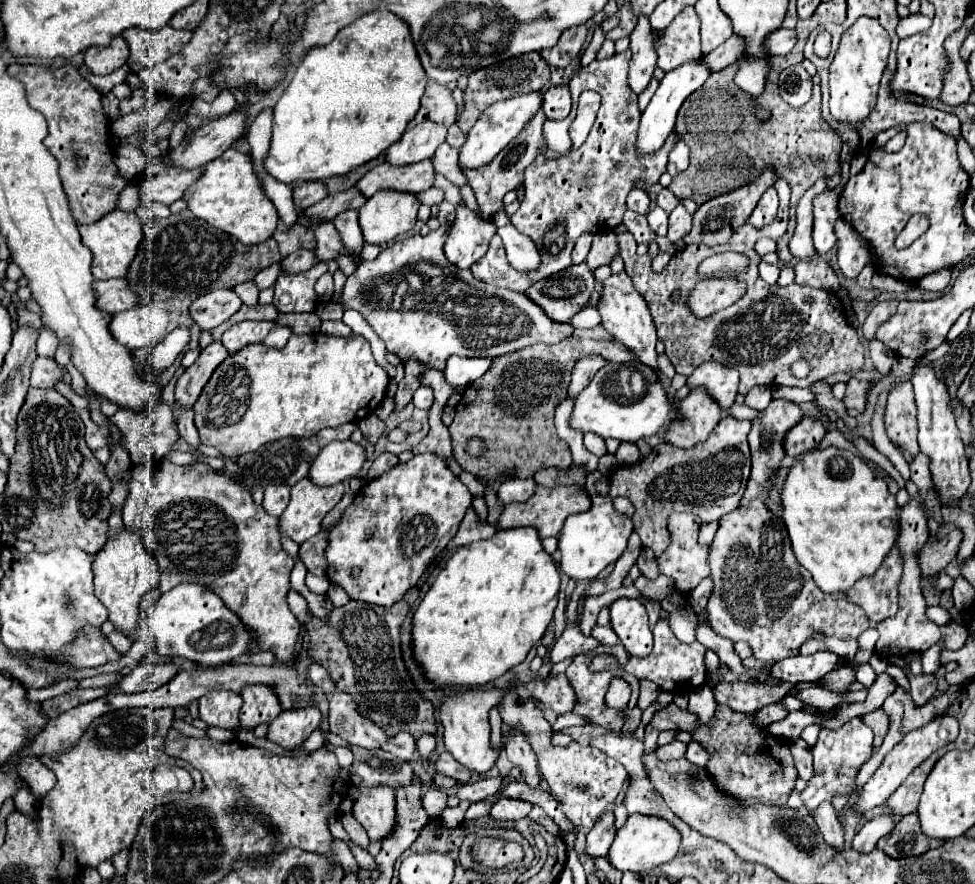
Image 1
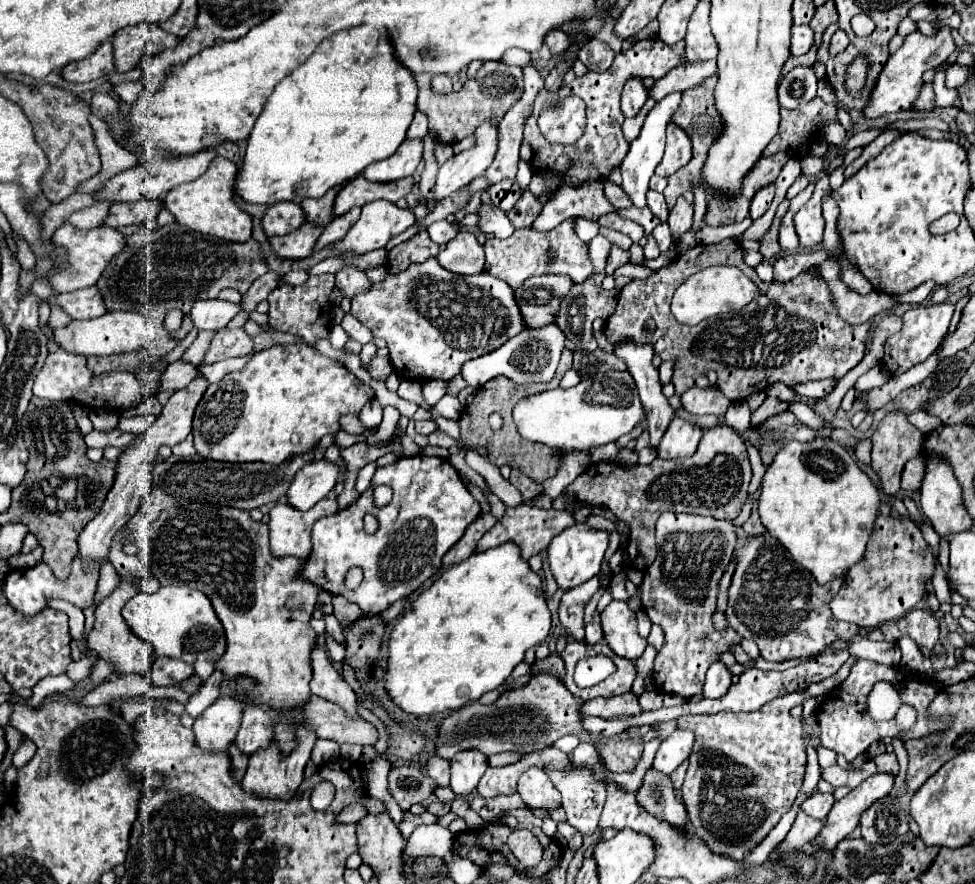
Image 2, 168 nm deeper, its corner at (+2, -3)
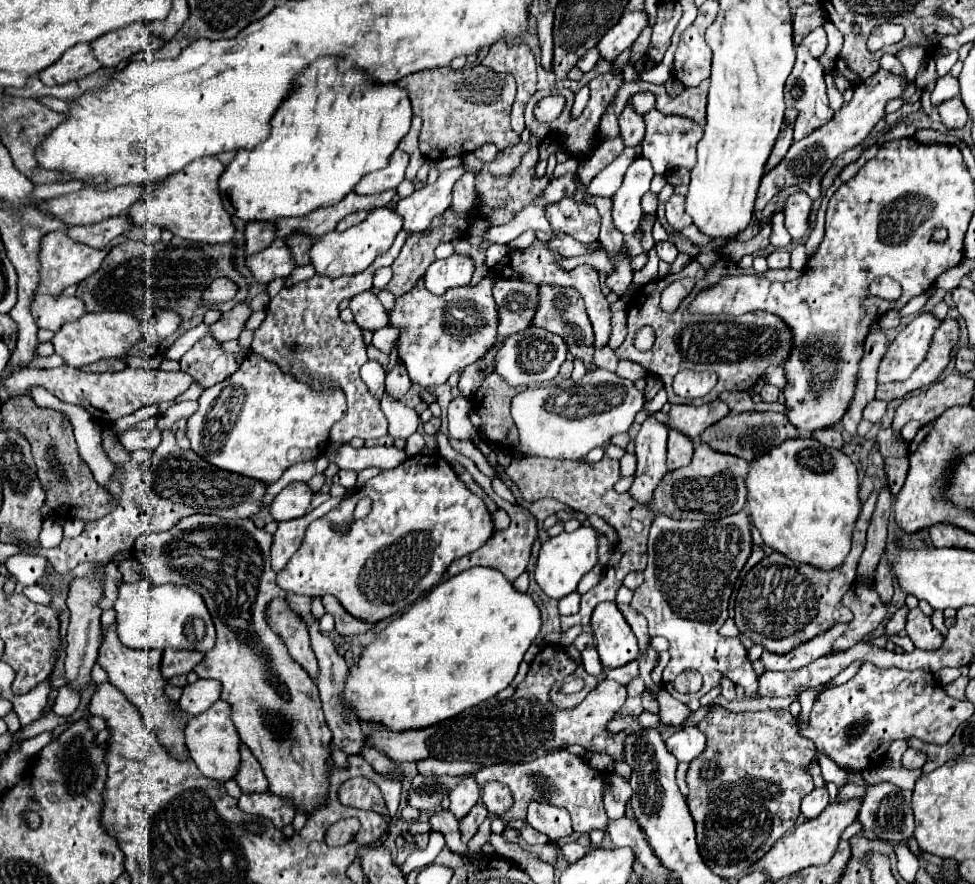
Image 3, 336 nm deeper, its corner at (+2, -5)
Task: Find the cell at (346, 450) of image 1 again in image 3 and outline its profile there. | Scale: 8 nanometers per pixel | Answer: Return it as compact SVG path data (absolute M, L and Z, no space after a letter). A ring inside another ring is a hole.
M291 482L287 488L283 488L275 496L273 504L269 506L271 518L275 522L285 522L285 520L299 518L299 516L303 516L307 512L311 498L313 498L313 492L309 490L307 484Z

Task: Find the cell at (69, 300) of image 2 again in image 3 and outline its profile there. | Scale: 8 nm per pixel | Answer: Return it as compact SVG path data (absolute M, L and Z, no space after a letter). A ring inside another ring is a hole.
M35 296L31 314L39 328L57 332L65 322L75 322L85 314L85 306L77 296Z

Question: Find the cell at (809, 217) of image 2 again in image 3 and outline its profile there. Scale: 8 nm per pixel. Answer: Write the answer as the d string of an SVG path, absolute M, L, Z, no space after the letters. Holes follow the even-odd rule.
M795 192L785 200L781 212L785 214L785 228L793 240L803 240L803 236L809 232L807 226L809 210L811 210L811 198L805 192Z

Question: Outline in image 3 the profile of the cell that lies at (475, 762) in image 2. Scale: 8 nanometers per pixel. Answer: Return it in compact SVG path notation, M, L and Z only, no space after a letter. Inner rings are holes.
M473 776L465 778L455 790L449 792L449 812L461 820L465 818L465 814L469 814L469 810L473 808L473 804L477 804L479 800L479 786L475 782Z

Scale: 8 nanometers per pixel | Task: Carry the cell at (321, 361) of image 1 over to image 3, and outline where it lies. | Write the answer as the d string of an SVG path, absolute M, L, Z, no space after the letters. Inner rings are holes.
M249 354L229 380L199 396L199 410L187 420L187 438L191 450L209 464L273 484L289 466L315 460L325 452L329 430L345 416L345 410L341 390L315 392L293 376L281 374L277 364ZM225 386L231 386L231 398L219 398Z

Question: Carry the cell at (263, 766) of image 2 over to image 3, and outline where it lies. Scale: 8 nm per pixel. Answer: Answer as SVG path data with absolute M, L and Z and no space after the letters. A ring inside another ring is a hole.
M271 792L265 794L243 794L239 798L239 808L249 814L257 814L263 818L269 818L277 830L283 830L283 826L291 824L295 818L295 808L289 800L279 798Z

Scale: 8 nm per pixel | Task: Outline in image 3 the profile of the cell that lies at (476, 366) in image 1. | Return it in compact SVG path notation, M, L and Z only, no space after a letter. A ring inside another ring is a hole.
M529 326L527 330L517 332L503 340L503 346L495 358L495 370L511 386L539 386L551 382L557 376L561 364L565 362L565 356L567 356L567 346L557 334Z

